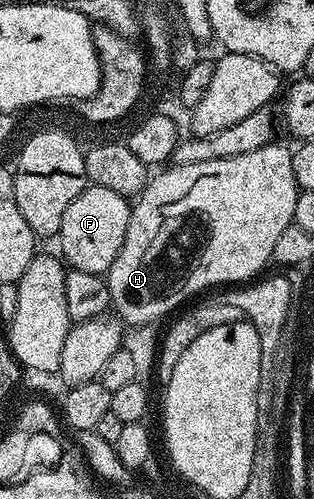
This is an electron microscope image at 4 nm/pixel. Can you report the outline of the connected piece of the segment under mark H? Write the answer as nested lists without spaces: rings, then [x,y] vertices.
[[[273,141],[262,149],[254,149],[254,153],[242,153],[242,157],[198,161],[194,165],[182,165],[181,163],[168,165],[161,170],[165,170],[161,175],[153,174],[149,178],[148,184],[139,195],[135,196],[134,202],[131,204],[130,221],[126,225],[126,241],[122,241],[122,249],[118,253],[118,257],[114,257],[114,265],[110,265],[110,269],[106,272],[112,307],[115,314],[125,324],[133,323],[136,327],[144,327],[147,323],[156,323],[163,315],[169,314],[168,316],[171,316],[177,309],[183,308],[189,302],[187,299],[191,295],[196,295],[199,291],[206,290],[207,287],[216,287],[219,283],[240,285],[245,281],[255,280],[263,272],[260,270],[266,265],[269,266],[279,235],[287,227],[293,226],[294,205],[298,194],[298,188],[294,181],[294,169],[292,168],[292,151],[289,148],[279,147],[278,143]]]

